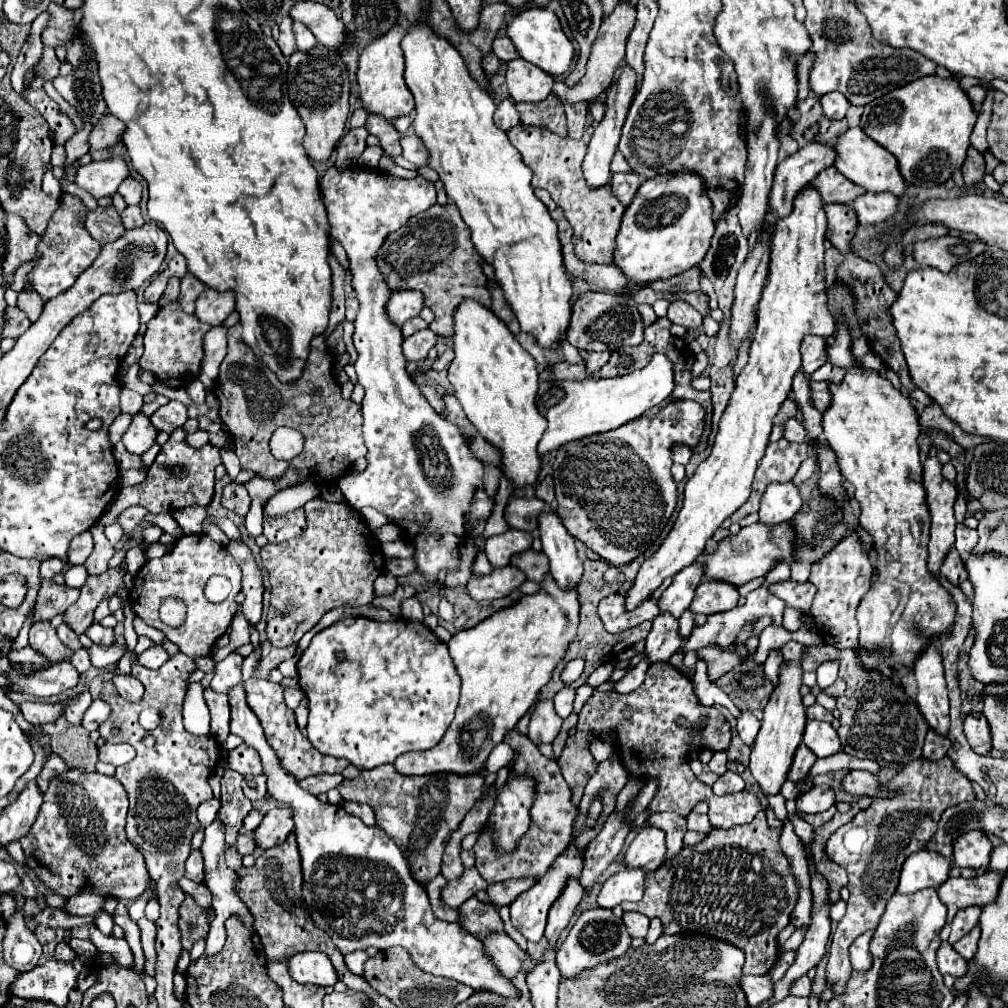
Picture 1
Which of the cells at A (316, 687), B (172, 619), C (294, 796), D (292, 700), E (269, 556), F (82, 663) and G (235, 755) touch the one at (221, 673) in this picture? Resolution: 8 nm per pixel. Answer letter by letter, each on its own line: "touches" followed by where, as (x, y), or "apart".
A: apart
B: apart
C: touches (233, 687)
D: apart
E: apart
F: apart
G: apart

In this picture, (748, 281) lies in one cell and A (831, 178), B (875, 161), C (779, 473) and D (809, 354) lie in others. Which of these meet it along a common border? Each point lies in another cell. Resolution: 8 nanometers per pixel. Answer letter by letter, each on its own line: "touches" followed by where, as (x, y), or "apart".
A: touches (814, 186)
B: touches (836, 155)
C: touches (752, 482)
D: touches (801, 343)

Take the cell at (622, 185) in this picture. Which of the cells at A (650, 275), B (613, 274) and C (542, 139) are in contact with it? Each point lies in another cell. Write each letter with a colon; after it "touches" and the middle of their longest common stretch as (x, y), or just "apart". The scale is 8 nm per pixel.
A: touches (635, 193)
B: apart
C: touches (616, 196)

